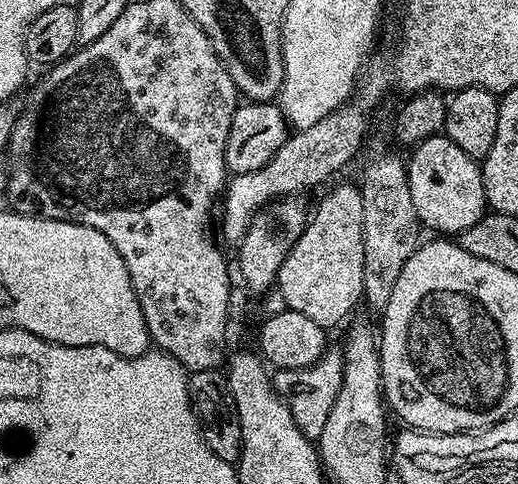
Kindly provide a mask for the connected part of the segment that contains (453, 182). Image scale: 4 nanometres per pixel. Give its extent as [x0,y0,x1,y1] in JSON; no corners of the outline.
[405,133,489,233]

